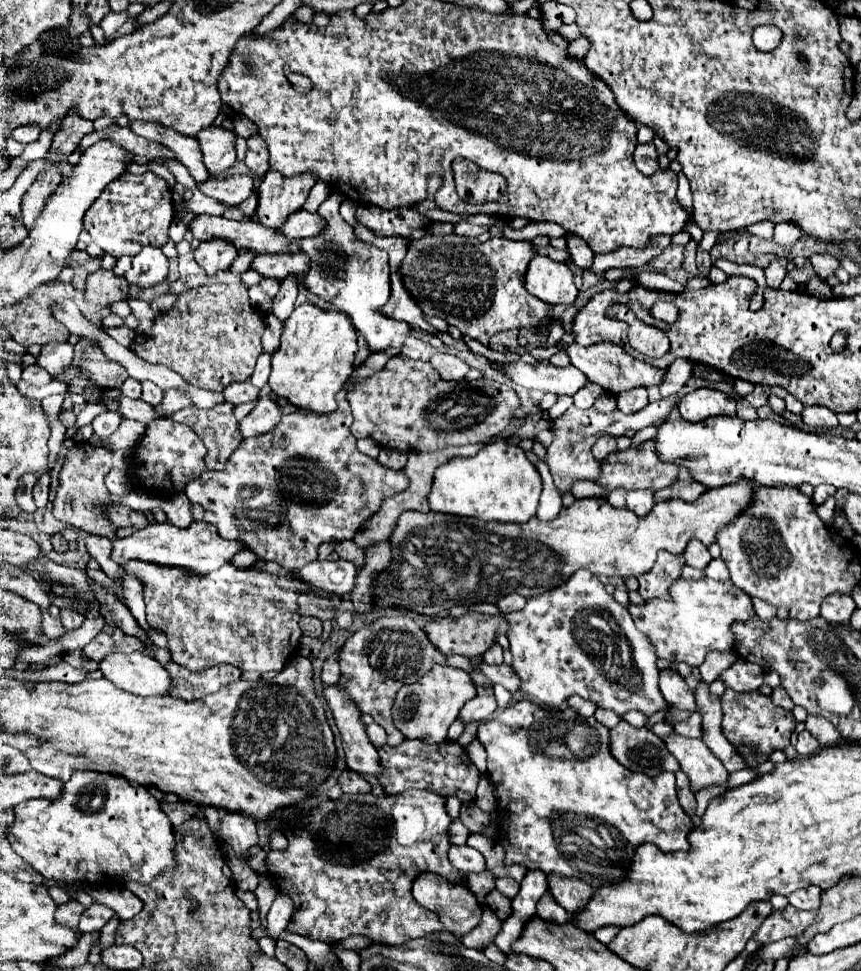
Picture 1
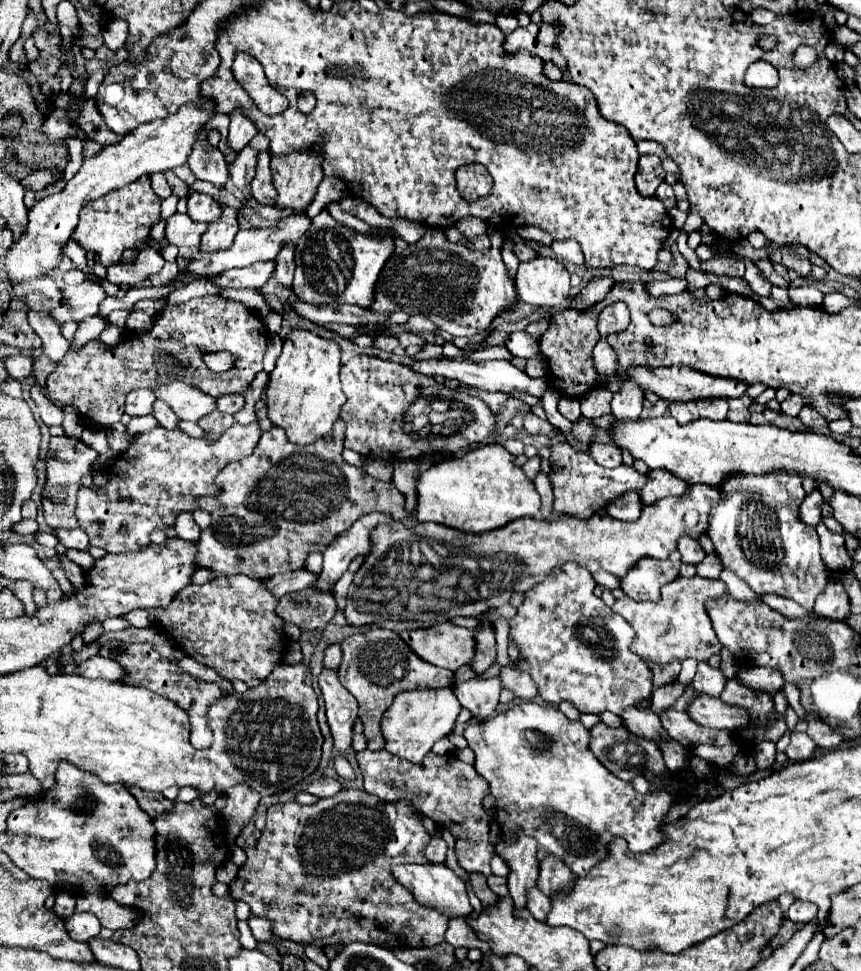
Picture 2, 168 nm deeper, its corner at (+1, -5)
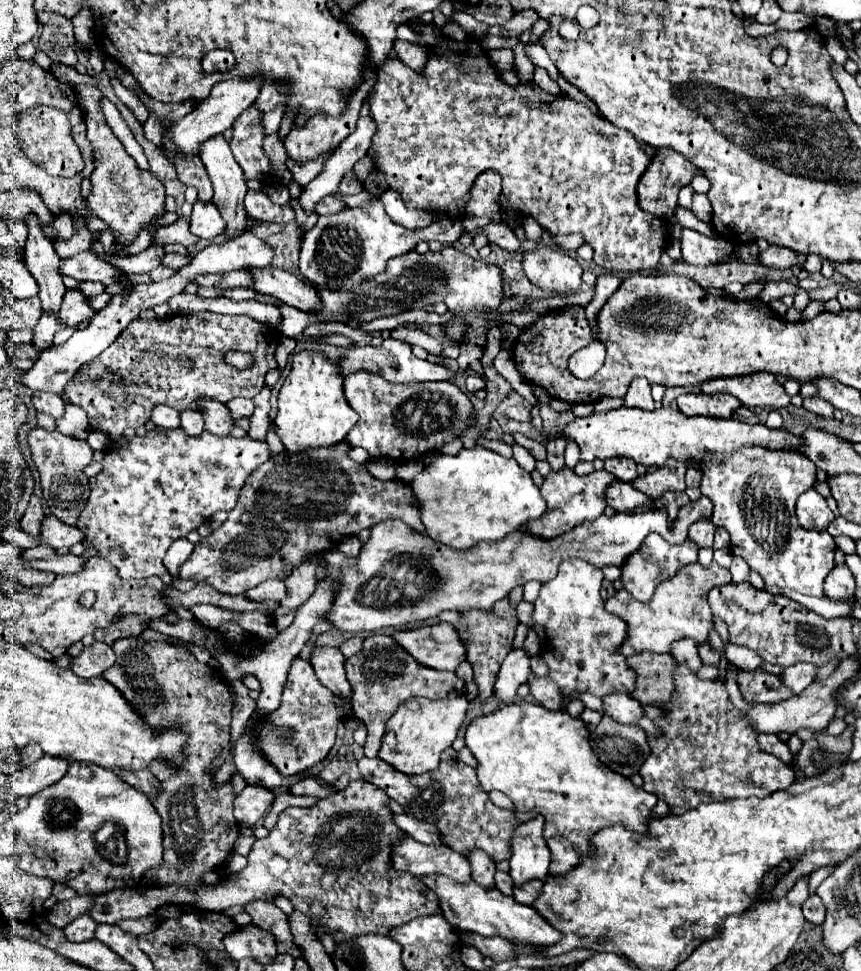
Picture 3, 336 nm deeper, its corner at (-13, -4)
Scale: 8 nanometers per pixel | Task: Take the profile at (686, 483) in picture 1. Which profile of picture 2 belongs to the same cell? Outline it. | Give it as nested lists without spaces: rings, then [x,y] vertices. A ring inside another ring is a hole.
[[[650,470],[648,482],[644,484],[644,488],[638,494],[640,494],[640,502],[644,506],[648,506],[650,502],[668,498],[668,496],[682,496],[686,488],[688,488],[688,484],[682,482],[674,474],[666,474],[666,470]]]

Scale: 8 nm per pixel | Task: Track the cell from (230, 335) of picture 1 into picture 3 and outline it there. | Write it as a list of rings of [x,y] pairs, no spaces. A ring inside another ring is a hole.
[[[200,311],[154,321],[160,321],[154,329],[150,325],[152,321],[132,321],[100,357],[90,361],[96,377],[116,377],[116,385],[120,385],[108,417],[96,417],[90,425],[94,431],[106,433],[112,441],[128,427],[136,429],[144,425],[150,419],[152,407],[160,403],[184,411],[200,397],[212,397],[222,403],[234,397],[254,397],[264,387],[266,371],[276,367],[274,351],[278,347],[278,331],[252,317]],[[226,351],[248,351],[256,363],[244,371],[234,369],[222,361]]]

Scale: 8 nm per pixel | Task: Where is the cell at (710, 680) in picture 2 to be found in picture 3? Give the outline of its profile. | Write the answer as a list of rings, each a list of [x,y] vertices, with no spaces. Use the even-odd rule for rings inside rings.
[[[704,643],[704,645],[700,645],[698,647],[698,651],[700,651],[700,657],[702,657],[702,661],[704,661],[704,665],[714,665],[714,667],[718,667],[720,665],[720,653],[714,649],[714,647],[710,647],[708,643]]]

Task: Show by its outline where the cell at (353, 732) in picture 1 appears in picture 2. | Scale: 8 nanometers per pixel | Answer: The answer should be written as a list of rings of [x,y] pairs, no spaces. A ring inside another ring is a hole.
[[[322,668],[318,676],[318,686],[326,702],[326,718],[334,738],[334,746],[340,752],[346,752],[350,750],[352,726],[354,726],[354,720],[358,718],[356,698],[340,684],[338,674],[334,670]]]

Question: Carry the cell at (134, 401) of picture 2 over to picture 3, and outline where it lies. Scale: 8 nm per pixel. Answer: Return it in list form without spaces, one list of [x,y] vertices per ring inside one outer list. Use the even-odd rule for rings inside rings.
[[[156,405],[156,409],[152,409],[152,421],[158,427],[174,429],[180,427],[180,413],[168,405]]]

